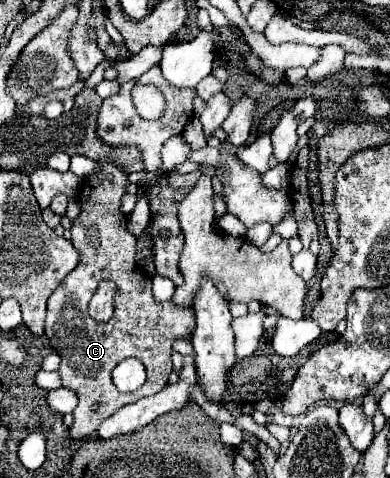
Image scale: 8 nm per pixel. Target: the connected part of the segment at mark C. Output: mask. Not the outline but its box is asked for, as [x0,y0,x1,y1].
[46,161,196,439]

